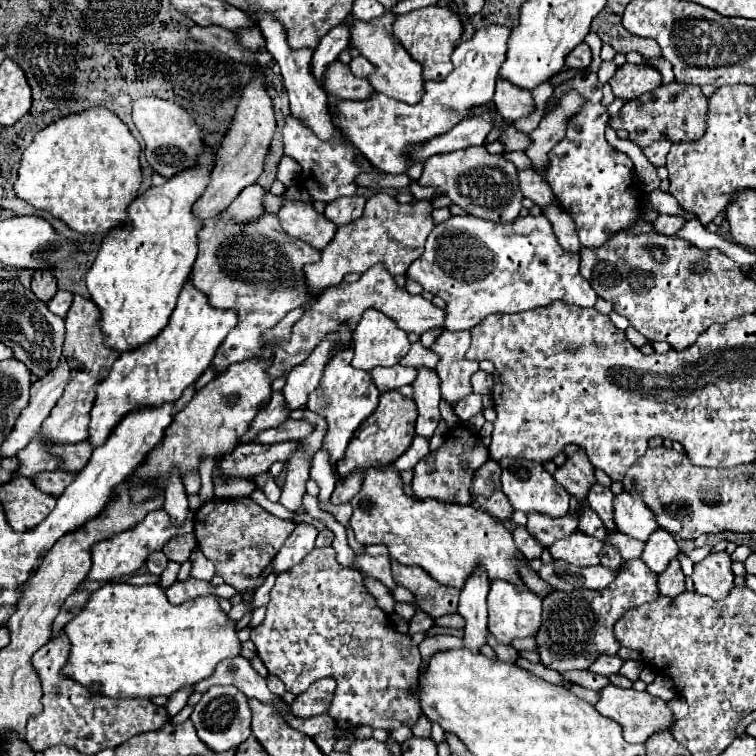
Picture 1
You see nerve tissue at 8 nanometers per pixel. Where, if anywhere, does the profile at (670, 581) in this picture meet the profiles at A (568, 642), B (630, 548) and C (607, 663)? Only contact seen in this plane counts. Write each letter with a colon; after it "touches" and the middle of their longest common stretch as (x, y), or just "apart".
A: touches (656, 584)
B: apart
C: apart

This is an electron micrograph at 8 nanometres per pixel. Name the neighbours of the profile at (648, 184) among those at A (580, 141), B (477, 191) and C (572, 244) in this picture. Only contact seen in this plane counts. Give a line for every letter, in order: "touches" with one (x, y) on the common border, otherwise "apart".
A: touches (625, 154)
B: apart
C: apart

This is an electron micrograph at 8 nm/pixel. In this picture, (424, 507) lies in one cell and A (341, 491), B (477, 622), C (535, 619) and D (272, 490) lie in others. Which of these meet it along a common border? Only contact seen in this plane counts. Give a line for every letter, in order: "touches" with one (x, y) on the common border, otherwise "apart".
A: touches (359, 489)
B: touches (474, 573)
C: touches (509, 583)
D: apart

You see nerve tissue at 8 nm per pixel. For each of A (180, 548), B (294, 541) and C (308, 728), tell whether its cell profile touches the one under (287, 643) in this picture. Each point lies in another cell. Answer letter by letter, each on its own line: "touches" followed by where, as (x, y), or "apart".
A: apart
B: touches (298, 562)
C: touches (333, 718)

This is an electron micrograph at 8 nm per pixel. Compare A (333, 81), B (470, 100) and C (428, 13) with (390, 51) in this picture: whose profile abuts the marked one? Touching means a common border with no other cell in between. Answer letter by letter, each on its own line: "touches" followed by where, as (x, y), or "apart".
A: touches (371, 85)
B: touches (402, 100)
C: touches (406, 50)

